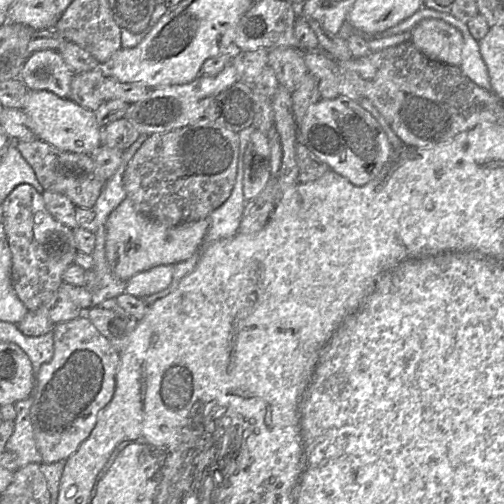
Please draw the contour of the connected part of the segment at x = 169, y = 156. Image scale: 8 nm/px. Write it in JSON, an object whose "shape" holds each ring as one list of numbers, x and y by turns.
{"shape":[[205,117,187,126,151,134,128,162,123,187,136,210,158,223,177,226,207,218,230,196,235,184,239,135]]}

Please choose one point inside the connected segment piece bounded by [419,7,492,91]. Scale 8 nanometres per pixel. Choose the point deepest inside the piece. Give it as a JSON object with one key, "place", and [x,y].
{"place":[472,65]}

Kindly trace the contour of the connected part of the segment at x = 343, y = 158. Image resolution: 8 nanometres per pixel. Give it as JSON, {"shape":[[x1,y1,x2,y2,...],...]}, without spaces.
{"shape":[[342,95,334,99,320,99,309,107,299,125,298,141,355,186,364,186,373,180,393,151,376,119,358,102]]}

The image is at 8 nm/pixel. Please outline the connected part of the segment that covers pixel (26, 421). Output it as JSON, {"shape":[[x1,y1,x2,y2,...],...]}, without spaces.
{"shape":[[33,396,14,403,17,416,14,420,14,431,6,442,6,451,14,452,18,457,18,468,30,463,41,464,42,456,37,448,34,429,31,421]]}

